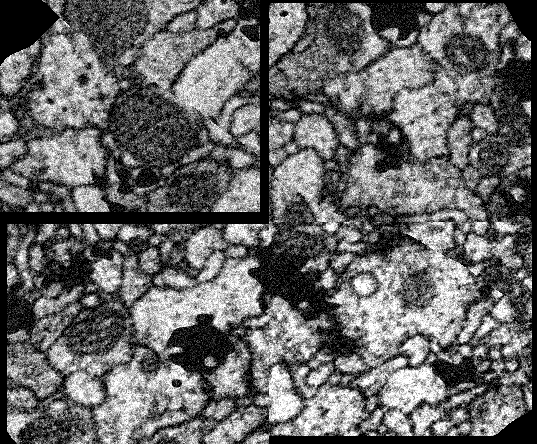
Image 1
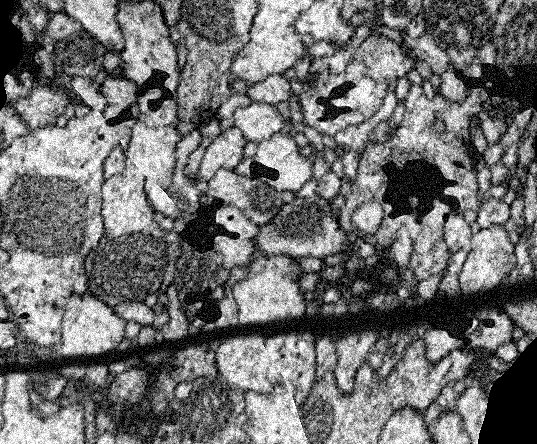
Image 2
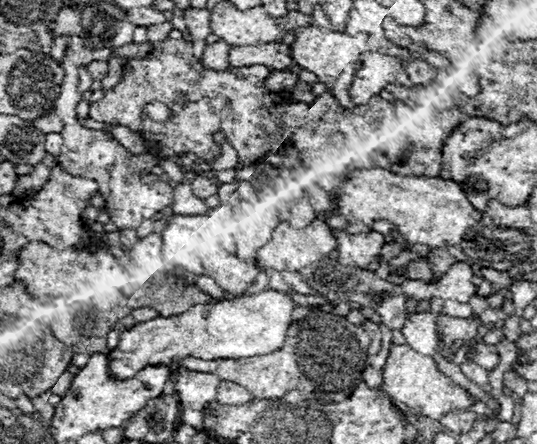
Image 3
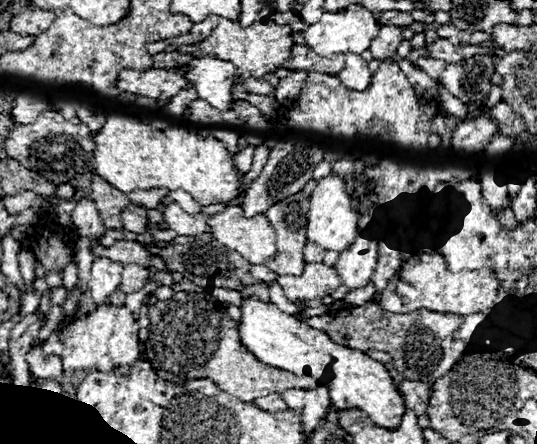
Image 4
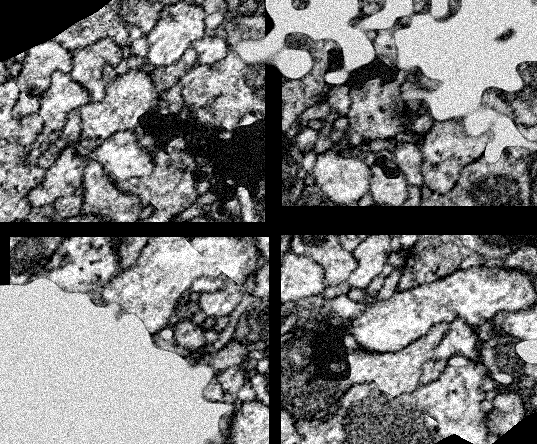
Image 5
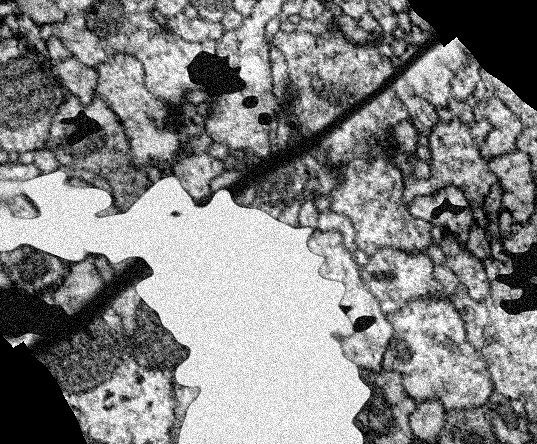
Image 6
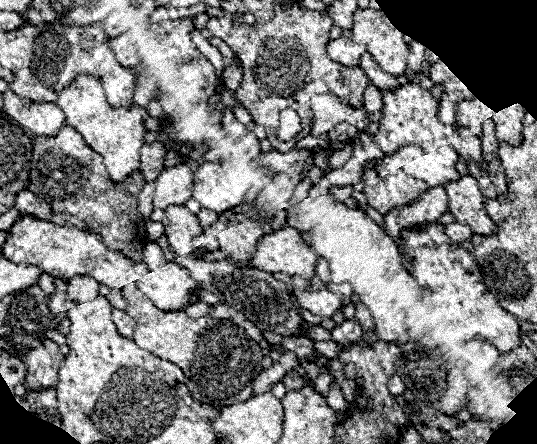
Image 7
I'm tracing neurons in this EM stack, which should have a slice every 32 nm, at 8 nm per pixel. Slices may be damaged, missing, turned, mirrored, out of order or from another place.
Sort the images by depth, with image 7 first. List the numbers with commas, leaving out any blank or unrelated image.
7, 2, 5, 4, 1, 6, 3

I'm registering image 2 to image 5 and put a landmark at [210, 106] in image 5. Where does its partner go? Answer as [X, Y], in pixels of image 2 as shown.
[403, 255]

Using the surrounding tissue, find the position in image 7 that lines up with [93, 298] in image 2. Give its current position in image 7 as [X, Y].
[232, 408]

